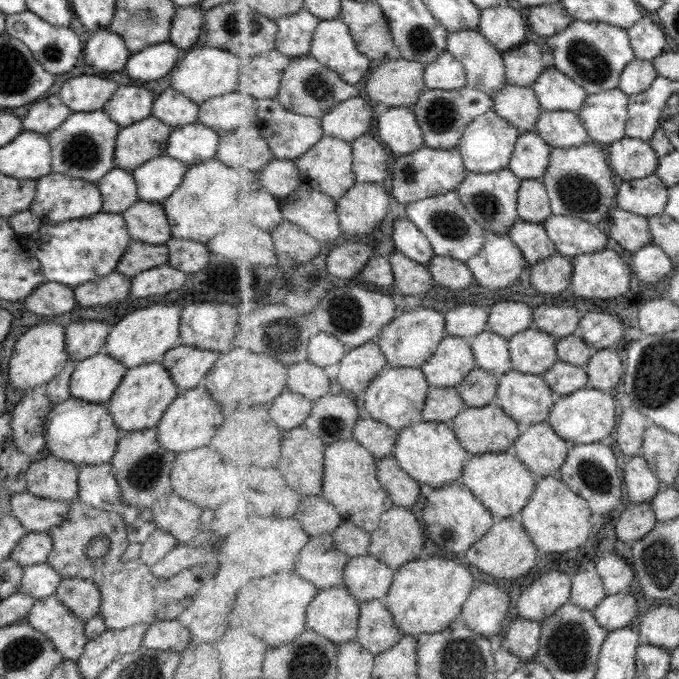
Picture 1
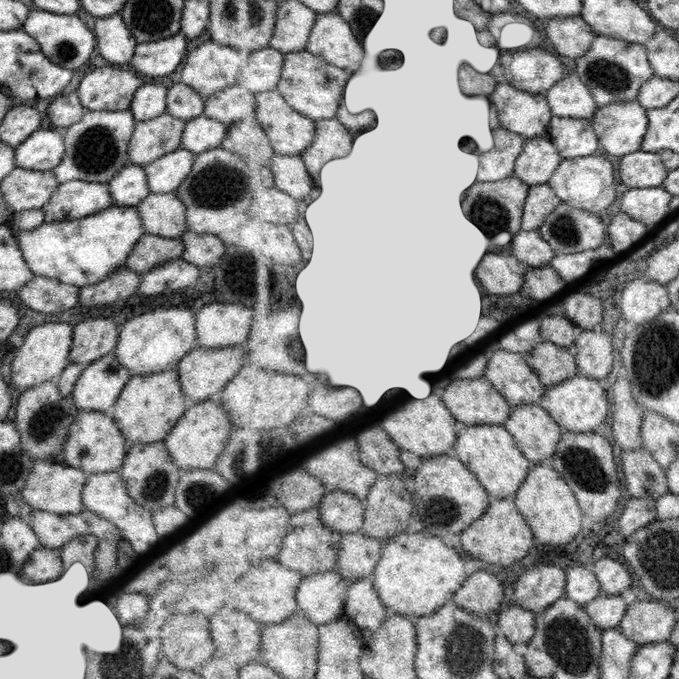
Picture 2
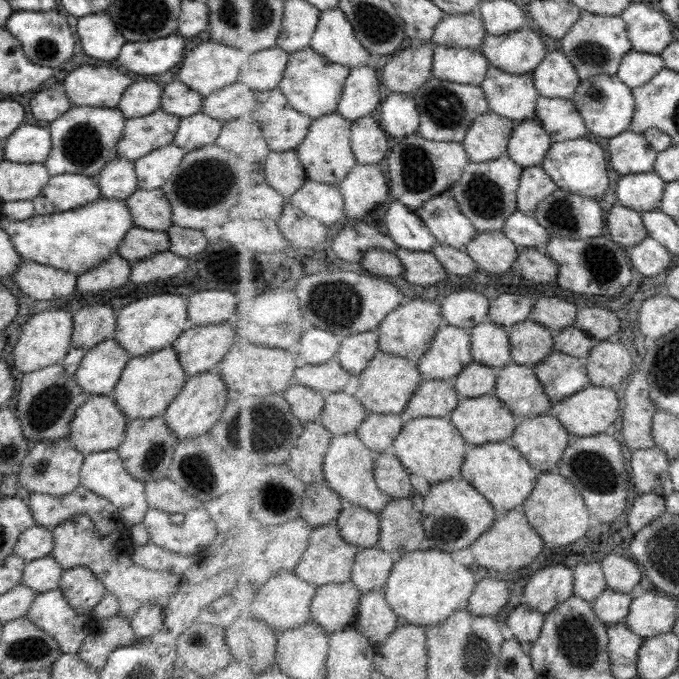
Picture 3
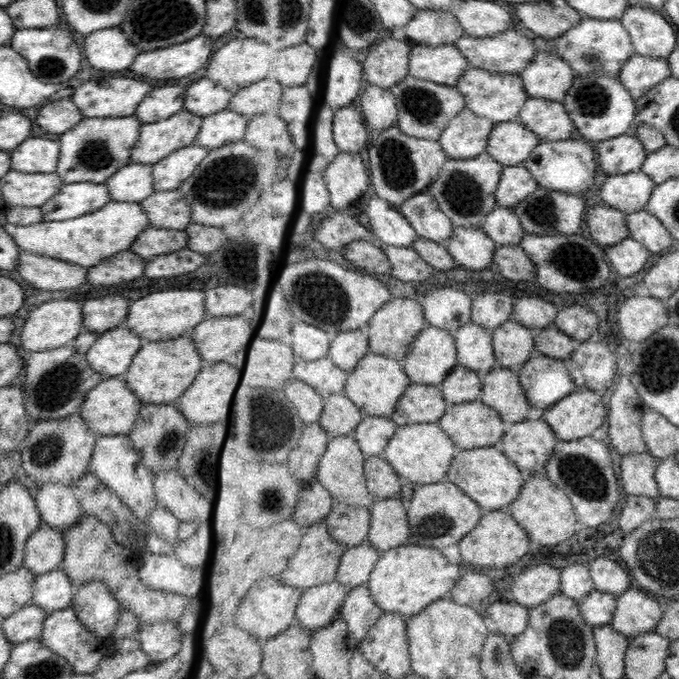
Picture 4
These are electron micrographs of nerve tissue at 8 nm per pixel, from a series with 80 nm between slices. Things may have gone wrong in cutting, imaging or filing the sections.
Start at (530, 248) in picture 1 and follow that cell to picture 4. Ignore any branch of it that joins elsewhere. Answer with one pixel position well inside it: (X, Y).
(505, 227)

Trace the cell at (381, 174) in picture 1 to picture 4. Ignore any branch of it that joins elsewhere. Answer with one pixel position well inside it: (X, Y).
(350, 130)

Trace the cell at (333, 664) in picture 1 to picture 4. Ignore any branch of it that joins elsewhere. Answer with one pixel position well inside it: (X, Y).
(288, 657)

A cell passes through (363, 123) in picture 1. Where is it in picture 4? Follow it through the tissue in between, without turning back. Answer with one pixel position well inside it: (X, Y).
(345, 81)

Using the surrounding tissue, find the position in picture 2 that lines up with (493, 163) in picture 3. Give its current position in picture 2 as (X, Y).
(499, 179)

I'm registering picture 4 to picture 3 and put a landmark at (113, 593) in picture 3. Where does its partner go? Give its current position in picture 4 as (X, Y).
(128, 615)

